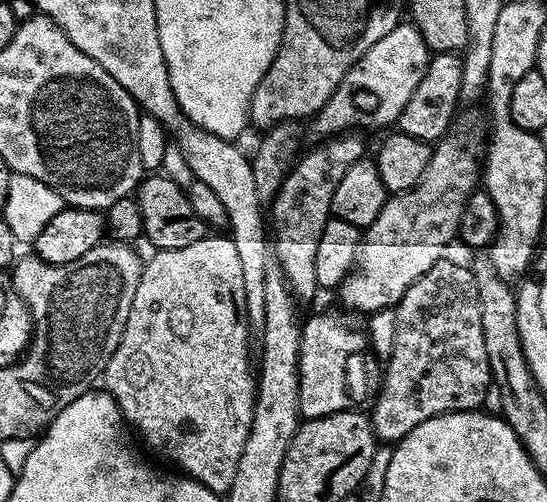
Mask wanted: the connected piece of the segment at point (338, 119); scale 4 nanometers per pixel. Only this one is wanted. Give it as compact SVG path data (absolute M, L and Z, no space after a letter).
M414 24L395 25L393 31L389 31L381 39L377 39L377 43L373 43L373 47L369 47L369 51L365 51L365 55L361 55L361 59L357 59L357 63L353 63L353 67L349 67L345 79L341 79L341 83L337 87L337 91L333 91L329 103L325 103L325 107L321 107L321 111L315 114L310 122L312 131L319 136L317 138L328 139L346 134L348 131L383 128L386 130L388 127L394 126L398 122L399 116L405 111L409 99L413 99L413 91L417 91L417 83L421 83L421 79L425 77L425 71L432 56L425 39L419 34Z

